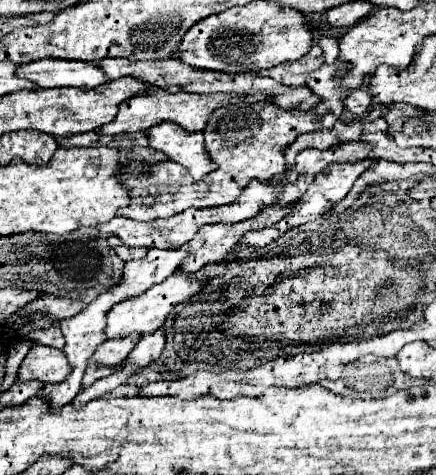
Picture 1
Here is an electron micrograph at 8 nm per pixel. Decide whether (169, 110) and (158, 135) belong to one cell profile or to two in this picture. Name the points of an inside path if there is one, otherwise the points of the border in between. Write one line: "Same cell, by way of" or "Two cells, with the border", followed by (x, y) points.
Two cells, with the border (147, 132), (147, 130), (149, 130), (151, 127), (154, 127), (154, 125), (165, 122), (177, 123), (186, 131), (190, 131), (190, 133), (202, 132)

